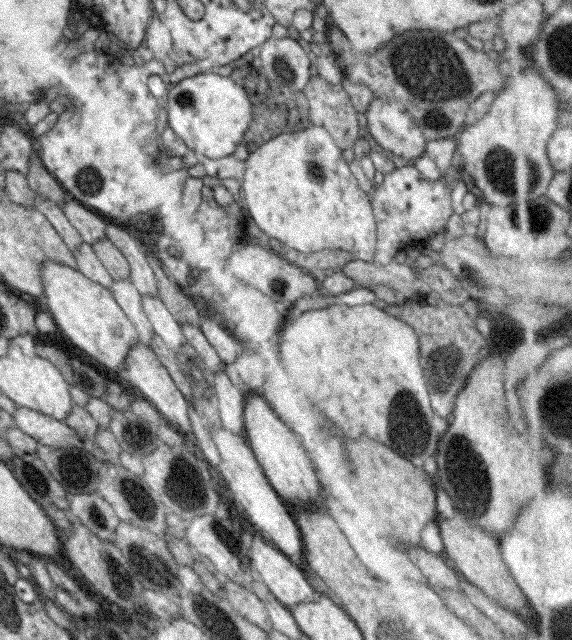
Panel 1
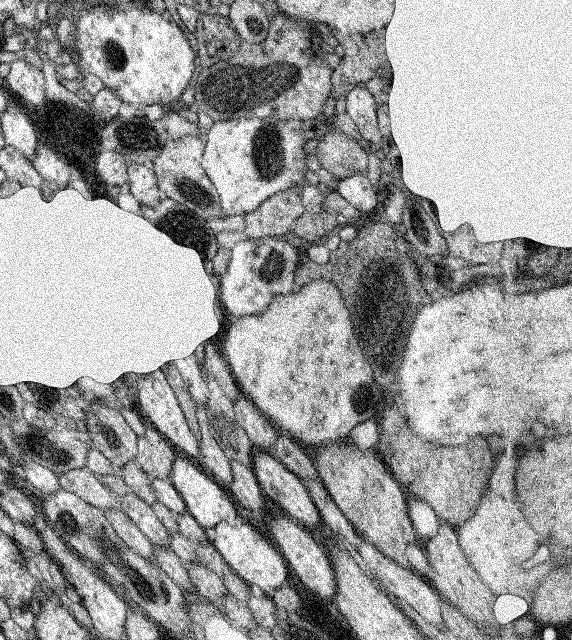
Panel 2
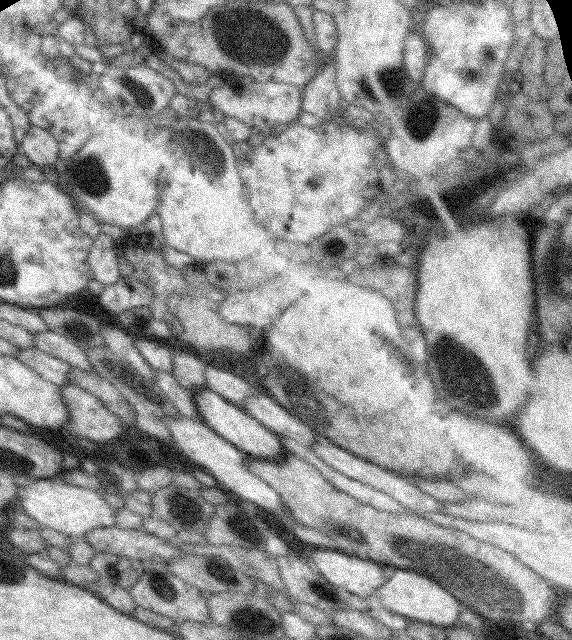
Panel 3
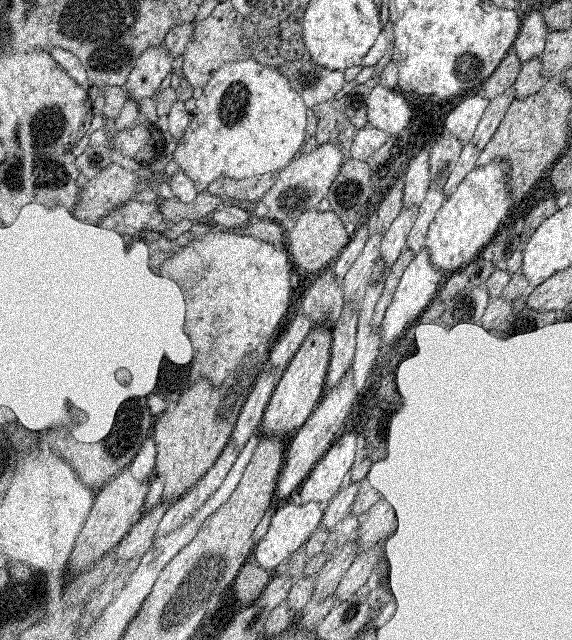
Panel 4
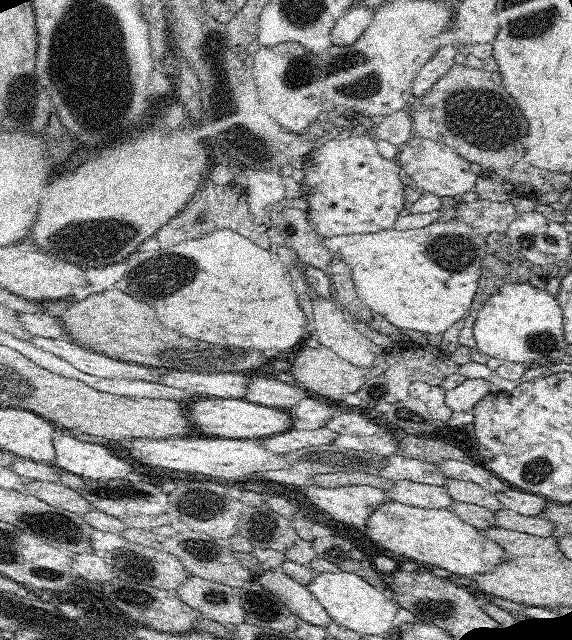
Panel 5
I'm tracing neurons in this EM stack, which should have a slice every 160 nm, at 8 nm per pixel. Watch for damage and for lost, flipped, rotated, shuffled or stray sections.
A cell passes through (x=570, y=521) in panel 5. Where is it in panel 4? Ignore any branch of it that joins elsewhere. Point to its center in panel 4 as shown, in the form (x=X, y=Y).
(x=504, y=75)

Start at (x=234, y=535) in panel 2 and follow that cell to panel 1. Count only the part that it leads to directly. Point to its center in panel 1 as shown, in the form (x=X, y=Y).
(x=330, y=628)

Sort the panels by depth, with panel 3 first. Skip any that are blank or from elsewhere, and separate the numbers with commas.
3, 5, 1, 4, 2

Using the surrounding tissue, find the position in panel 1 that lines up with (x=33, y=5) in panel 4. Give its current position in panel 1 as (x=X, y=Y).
(x=497, y=54)

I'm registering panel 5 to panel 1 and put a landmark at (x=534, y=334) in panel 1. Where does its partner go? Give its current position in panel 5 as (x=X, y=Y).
(x=192, y=130)

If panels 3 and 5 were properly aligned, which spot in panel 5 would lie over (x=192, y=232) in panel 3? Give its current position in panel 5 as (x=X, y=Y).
(x=422, y=304)

